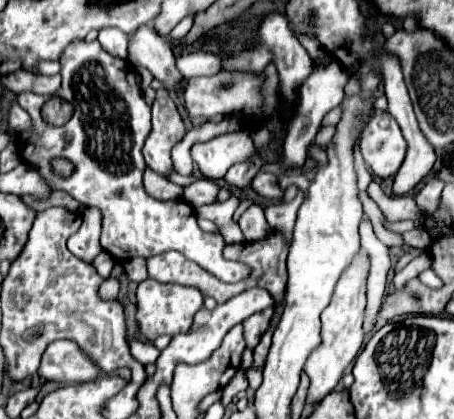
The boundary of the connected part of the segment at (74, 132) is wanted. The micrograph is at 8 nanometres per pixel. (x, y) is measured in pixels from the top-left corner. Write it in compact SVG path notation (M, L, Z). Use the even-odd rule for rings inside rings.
M98 40L72 42L64 50L60 64L62 88L58 96L74 106L74 114L64 126L46 124L40 110L48 102L48 96L34 92L18 94L18 104L30 114L34 124L32 136L20 134L22 160L34 166L52 188L64 190L80 204L96 206L102 212L100 244L104 252L116 260L126 262L136 256L148 258L176 250L222 282L238 282L244 278L248 268L222 256L226 242L220 232L200 232L194 208L186 200L162 202L146 194L142 186L142 172L146 170L142 146L144 138L150 134L152 108L142 98L134 68L126 60L110 56ZM54 158L66 158L72 162L74 174L58 176L50 164Z

